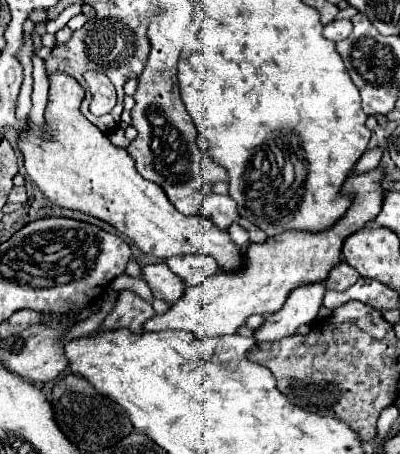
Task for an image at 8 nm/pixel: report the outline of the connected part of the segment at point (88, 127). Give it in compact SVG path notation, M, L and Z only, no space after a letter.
M56 70L48 74L48 80L50 94L44 124L36 126L34 122L28 122L28 128L22 130L18 138L24 168L48 200L112 224L146 254L158 258L208 254L216 258L220 270L226 272L242 266L242 248L234 246L226 230L218 230L218 226L200 214L180 214L156 182L140 176L128 150L114 146L100 128L82 116L80 102L84 90L76 78Z

